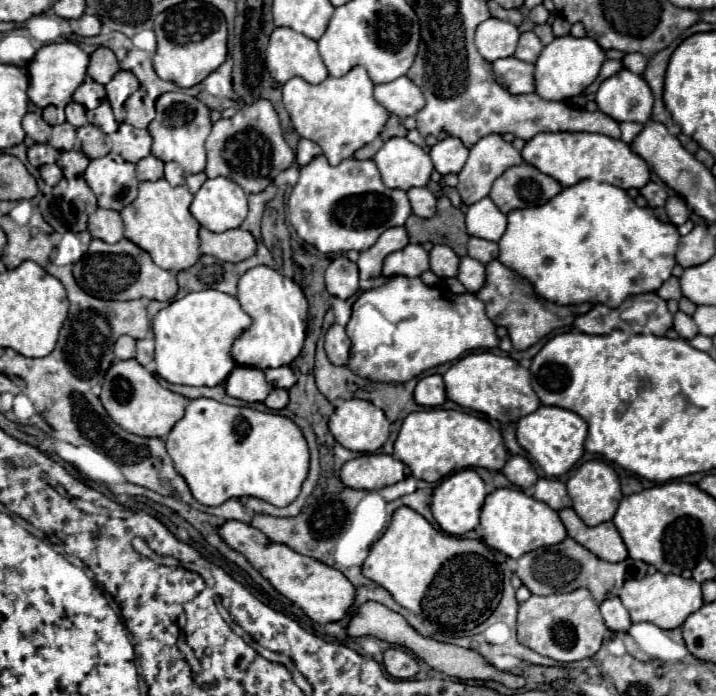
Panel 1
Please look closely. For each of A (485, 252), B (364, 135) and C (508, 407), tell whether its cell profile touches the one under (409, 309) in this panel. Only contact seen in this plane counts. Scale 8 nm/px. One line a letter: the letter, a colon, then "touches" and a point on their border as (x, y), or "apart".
A: apart
B: apart
C: touches (468, 352)

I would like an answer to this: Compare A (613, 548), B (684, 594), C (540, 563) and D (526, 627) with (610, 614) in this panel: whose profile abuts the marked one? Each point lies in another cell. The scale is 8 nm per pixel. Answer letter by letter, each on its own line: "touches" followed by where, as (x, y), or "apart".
A: apart
B: touches (624, 607)
C: touches (606, 597)
D: touches (602, 617)

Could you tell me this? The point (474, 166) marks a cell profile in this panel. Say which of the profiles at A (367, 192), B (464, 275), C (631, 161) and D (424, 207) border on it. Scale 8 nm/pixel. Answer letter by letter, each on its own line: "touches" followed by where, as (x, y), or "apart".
A: apart
B: apart
C: touches (522, 157)
D: apart

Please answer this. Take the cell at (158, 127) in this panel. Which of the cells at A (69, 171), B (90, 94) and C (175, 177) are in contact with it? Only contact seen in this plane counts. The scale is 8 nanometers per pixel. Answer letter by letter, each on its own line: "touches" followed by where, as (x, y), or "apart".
A: apart
B: apart
C: touches (177, 163)

